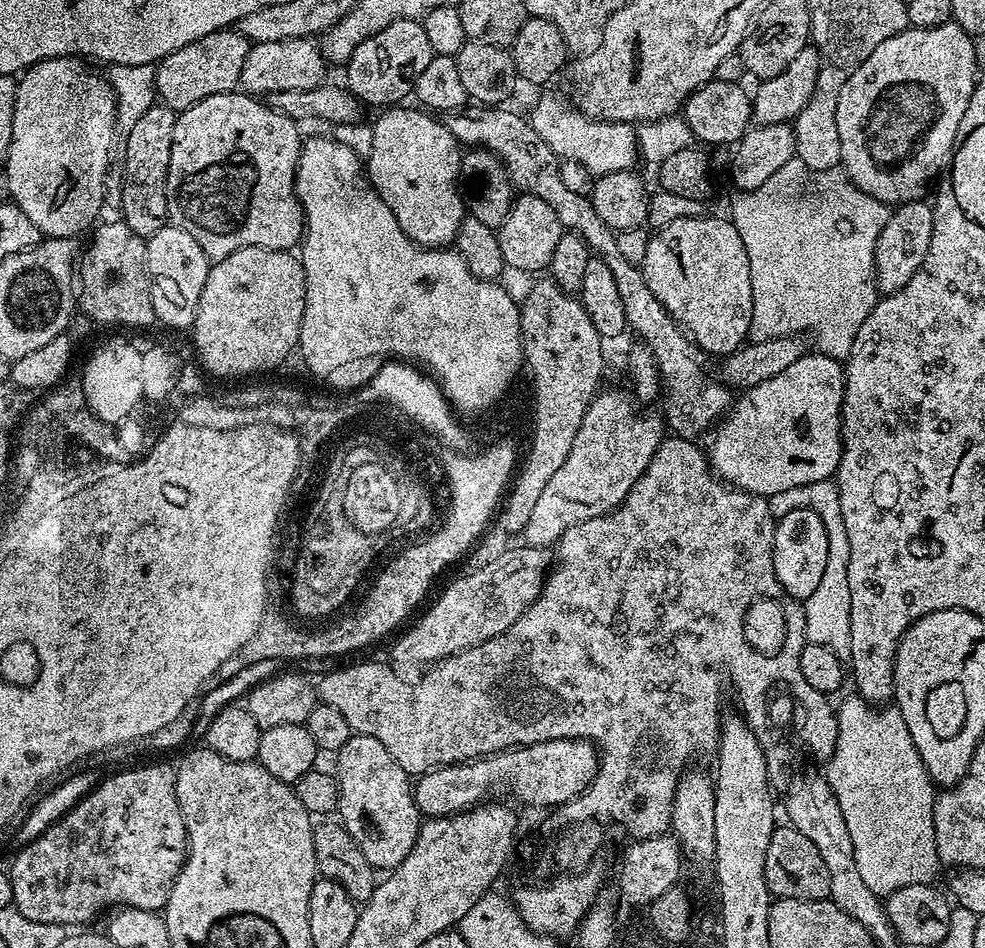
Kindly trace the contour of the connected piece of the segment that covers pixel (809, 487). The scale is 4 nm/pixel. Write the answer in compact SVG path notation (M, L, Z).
M835 479L809 480L803 484L790 484L786 490L767 497L773 516L779 518L790 514L790 510L814 510L826 526L826 571L818 582L818 590L803 601L806 618L807 643L826 646L841 658L847 657L850 644L850 538L846 534L846 522L842 518L842 502L838 498Z

